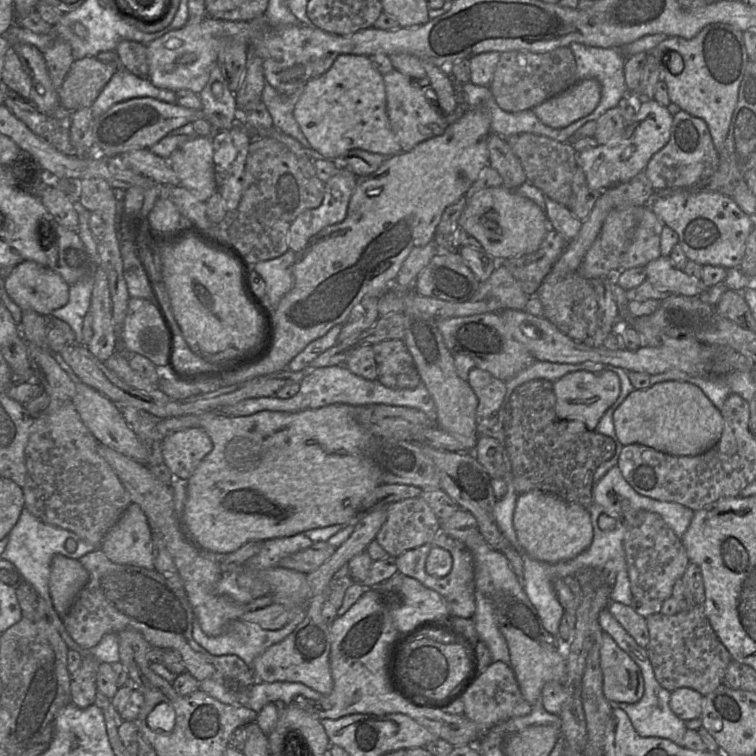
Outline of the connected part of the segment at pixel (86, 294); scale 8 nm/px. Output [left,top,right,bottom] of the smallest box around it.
[50,276,94,344]

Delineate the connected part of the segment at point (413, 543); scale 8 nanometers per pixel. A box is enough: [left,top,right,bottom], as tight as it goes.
[376,496,441,557]

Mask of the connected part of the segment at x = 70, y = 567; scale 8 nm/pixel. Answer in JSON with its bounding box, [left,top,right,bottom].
[49,554,89,618]

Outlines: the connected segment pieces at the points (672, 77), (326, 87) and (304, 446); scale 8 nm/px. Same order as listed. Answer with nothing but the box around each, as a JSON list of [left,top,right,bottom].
[[660,22,749,152],[294,54,401,161],[182,403,382,554]]

